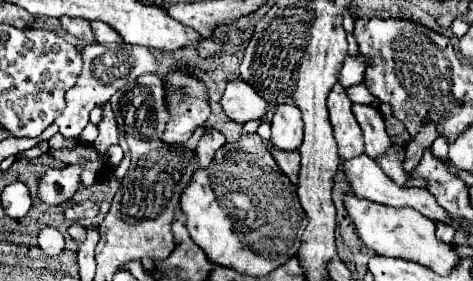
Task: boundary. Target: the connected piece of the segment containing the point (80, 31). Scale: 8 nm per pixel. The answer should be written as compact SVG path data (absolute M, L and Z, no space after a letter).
M62 16L60 18L60 24L62 28L76 36L78 40L86 40L86 42L94 42L94 34L92 34L92 28L90 28L90 22L82 20L82 18L70 18L70 16Z

